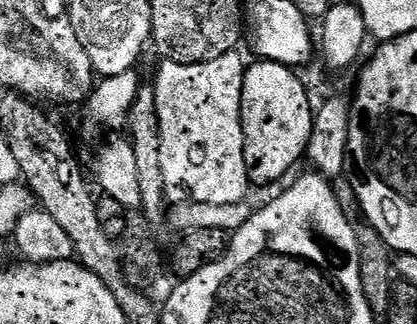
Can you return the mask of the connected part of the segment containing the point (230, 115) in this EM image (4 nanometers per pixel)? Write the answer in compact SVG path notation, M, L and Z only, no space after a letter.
M234 50L202 64L176 64L161 60L155 87L159 114L159 166L163 170L166 197L173 204L184 200L211 202L215 206L240 204L246 199L245 191L251 188L245 165L245 139L241 125L241 95L247 67L241 61L240 51Z

